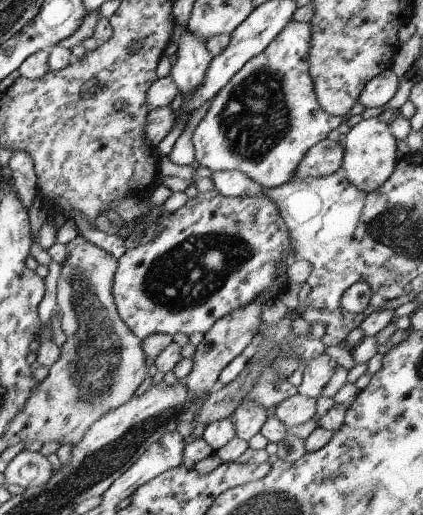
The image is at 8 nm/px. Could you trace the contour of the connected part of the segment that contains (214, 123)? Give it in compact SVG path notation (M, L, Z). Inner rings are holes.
M293 19L287 21L287 25L277 33L273 41L261 53L248 59L212 97L209 108L193 128L190 137L194 160L198 165L211 170L240 171L263 189L273 189L291 180L305 151L326 138L327 133L335 131L346 119L325 113L315 99L313 82L308 72L309 37L311 31L307 22Z

